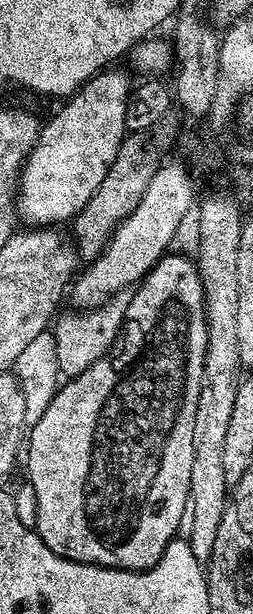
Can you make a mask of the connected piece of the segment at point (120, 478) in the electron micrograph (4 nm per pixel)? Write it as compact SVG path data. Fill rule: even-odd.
M165 254L158 260L142 282L131 292L132 300L127 300L124 308L124 326L112 348L98 361L94 361L79 372L68 384L59 388L46 413L37 425L30 429L26 439L26 459L28 455L28 479L36 494L36 523L34 530L54 553L75 563L89 563L95 567L113 567L119 571L149 571L162 557L166 545L177 538L180 522L185 522L189 510L190 465L194 461L194 413L198 410L198 397L202 393L204 366L208 352L208 318L204 308L204 282L195 258L184 255Z

